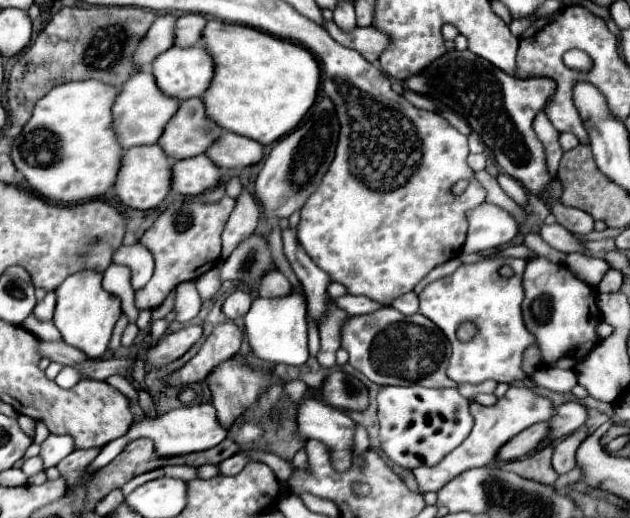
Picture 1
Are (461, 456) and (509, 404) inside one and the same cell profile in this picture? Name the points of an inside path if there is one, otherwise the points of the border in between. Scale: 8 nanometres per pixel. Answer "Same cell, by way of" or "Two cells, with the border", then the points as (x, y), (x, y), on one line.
Same cell, by way of (479, 459), (509, 407)

